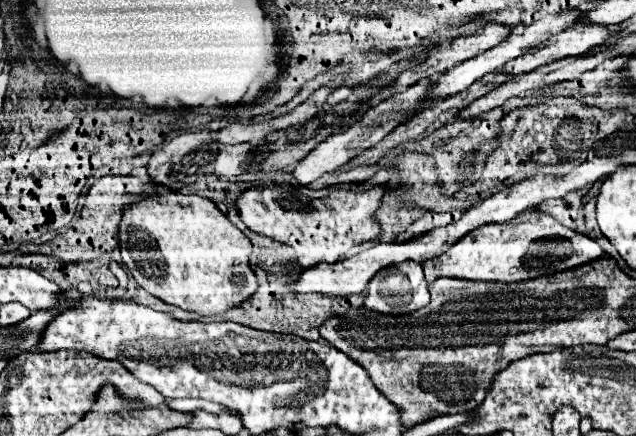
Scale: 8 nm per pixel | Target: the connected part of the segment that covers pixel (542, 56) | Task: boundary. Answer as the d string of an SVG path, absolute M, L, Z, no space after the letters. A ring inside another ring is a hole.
M574 24L574 28L568 28L560 32L558 36L542 42L540 46L530 48L524 56L510 60L502 70L506 72L530 72L542 64L548 64L552 60L564 58L564 56L578 56L586 54L594 46L602 46L608 40L614 38L614 26L604 24Z

